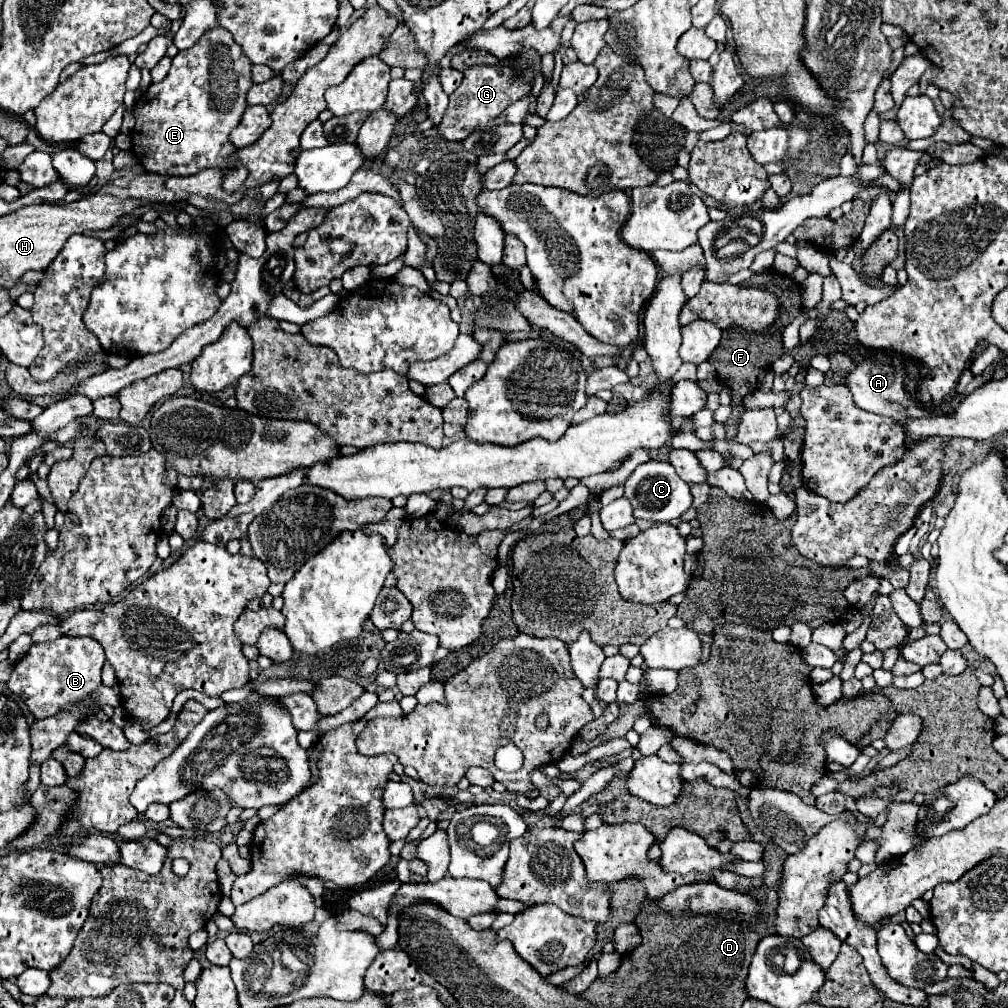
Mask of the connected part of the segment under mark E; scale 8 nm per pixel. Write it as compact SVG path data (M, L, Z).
M213 27L205 33L191 49L179 51L173 57L169 75L159 81L151 83L149 89L135 101L133 115L135 127L131 131L133 139L133 153L137 161L143 165L145 171L159 173L159 175L193 175L205 167L219 165L219 161L227 161L227 157L235 151L229 143L229 133L241 121L241 115L247 107L245 95L251 83L251 63L243 55L241 47L233 41L231 33L223 27Z

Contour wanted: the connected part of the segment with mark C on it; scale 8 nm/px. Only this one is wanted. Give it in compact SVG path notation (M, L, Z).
M649 459L647 463L639 465L629 479L625 481L625 499L633 505L633 517L645 521L671 521L681 517L691 507L691 491L689 485L675 473L675 469L667 461Z

